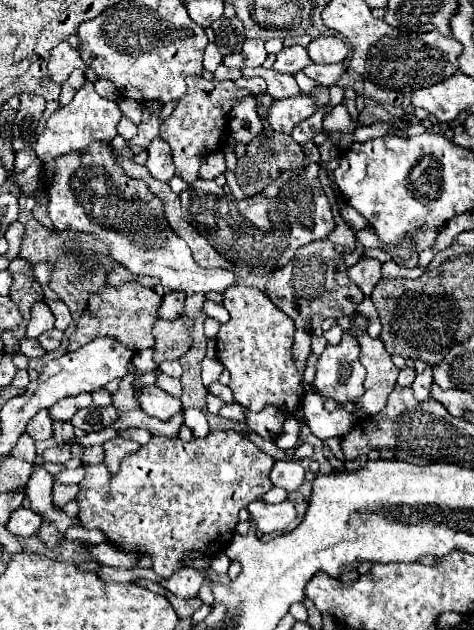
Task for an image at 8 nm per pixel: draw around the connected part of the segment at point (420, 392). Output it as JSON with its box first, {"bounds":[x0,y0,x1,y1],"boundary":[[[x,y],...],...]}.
{"bounds":[413,368,433,402],"boundary":[[[425,368],[425,372],[421,372],[421,374],[417,374],[415,376],[415,380],[413,380],[413,392],[415,392],[415,398],[419,400],[419,402],[423,402],[423,400],[427,400],[429,398],[429,388],[431,388],[431,384],[433,384],[433,374],[431,374],[431,368]]]}

